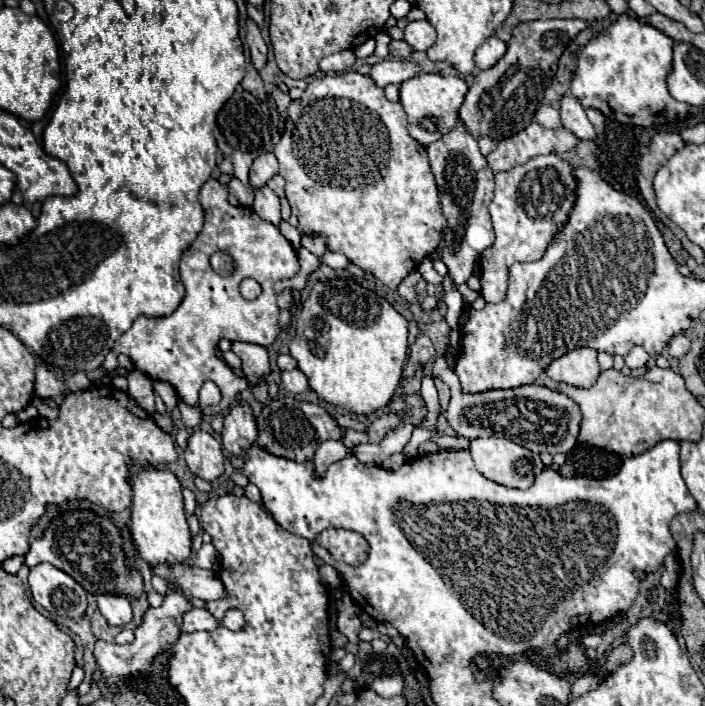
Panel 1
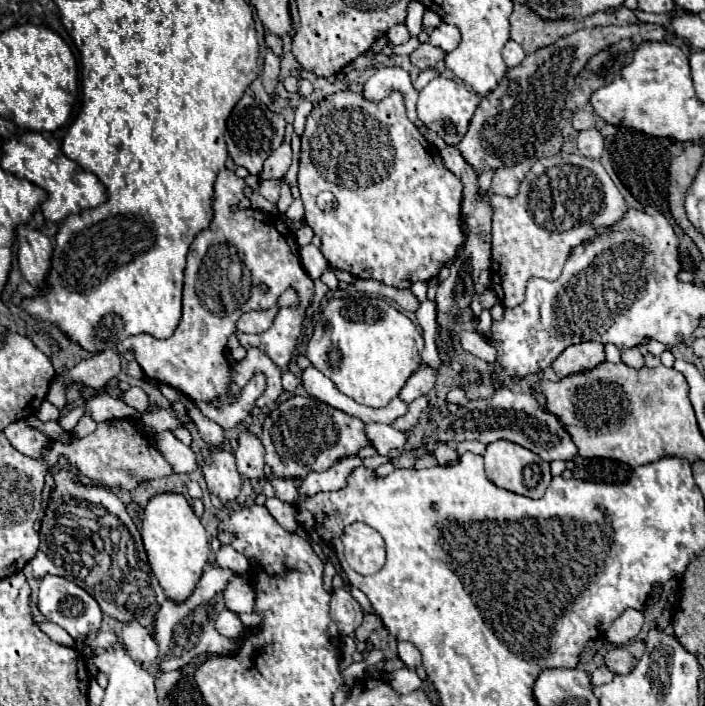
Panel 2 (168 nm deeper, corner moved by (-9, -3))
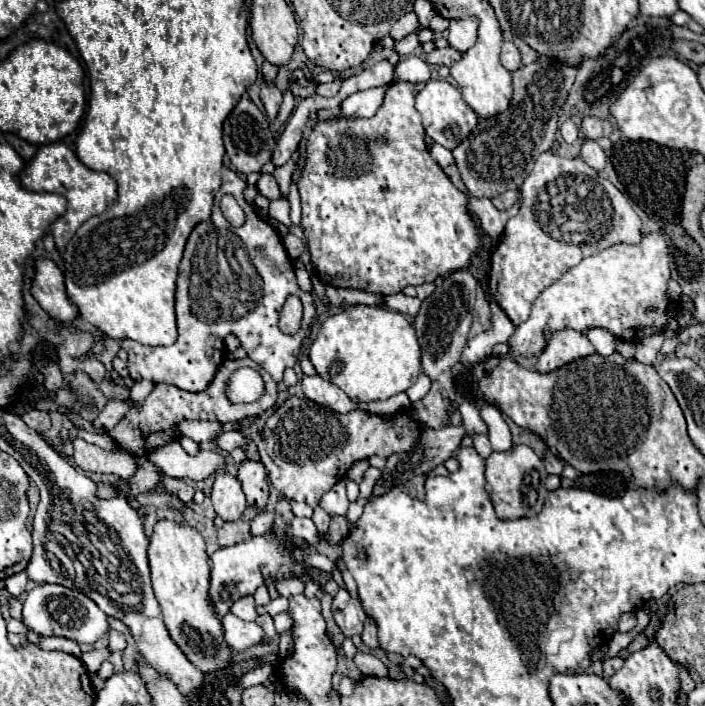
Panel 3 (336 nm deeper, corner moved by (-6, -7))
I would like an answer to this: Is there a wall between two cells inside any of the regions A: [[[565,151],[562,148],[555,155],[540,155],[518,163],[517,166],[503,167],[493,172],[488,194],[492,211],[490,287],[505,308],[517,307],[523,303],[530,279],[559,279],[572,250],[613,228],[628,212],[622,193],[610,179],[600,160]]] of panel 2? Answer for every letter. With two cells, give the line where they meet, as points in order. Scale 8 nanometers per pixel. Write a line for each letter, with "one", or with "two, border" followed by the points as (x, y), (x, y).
A: two, border (535, 158), (519, 184), (515, 195), (507, 197), (502, 194), (490, 193)

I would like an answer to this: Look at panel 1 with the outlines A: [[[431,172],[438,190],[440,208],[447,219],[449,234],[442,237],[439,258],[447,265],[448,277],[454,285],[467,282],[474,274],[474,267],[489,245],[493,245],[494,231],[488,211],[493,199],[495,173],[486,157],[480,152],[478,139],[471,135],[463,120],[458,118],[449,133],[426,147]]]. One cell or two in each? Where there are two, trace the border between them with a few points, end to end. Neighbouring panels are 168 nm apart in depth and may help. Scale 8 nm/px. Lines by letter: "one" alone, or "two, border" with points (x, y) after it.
A: one

